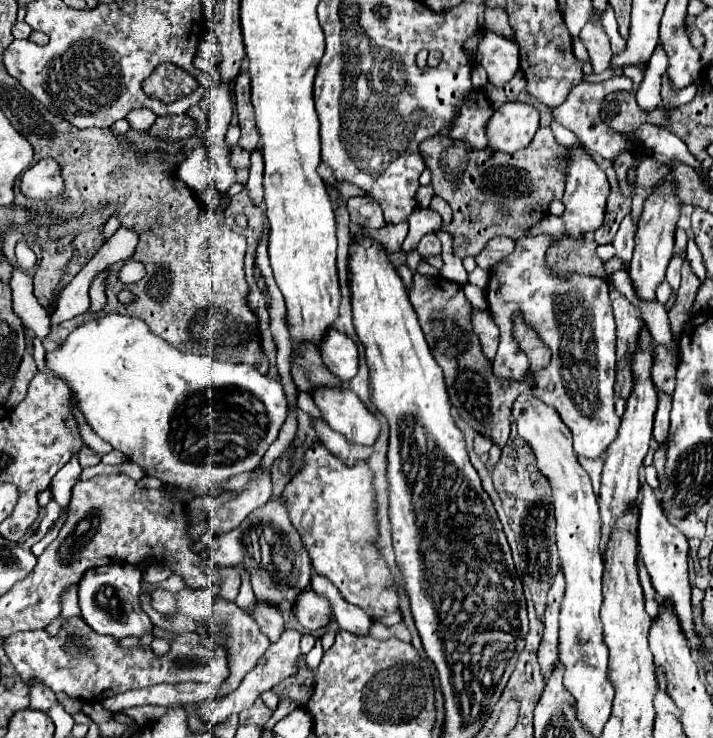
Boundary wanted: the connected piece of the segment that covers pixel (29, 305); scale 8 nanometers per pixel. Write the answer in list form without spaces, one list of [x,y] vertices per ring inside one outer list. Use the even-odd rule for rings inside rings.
[[[13,265],[9,285],[13,289],[15,313],[21,317],[23,325],[29,325],[33,329],[35,337],[43,341],[49,335],[51,319],[49,319],[47,311],[43,309],[43,305],[33,295],[33,277],[29,273],[25,273],[23,269],[19,269],[17,265]]]

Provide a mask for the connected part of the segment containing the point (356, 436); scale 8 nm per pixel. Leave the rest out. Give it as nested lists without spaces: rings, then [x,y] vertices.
[[[343,387],[317,389],[313,399],[329,427],[339,431],[349,443],[371,447],[377,441],[381,425],[353,391]]]

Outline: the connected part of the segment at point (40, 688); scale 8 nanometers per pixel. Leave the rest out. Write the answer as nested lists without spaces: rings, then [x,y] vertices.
[[[31,681],[31,709],[47,713],[55,703],[55,693],[47,685],[43,685],[41,681]]]

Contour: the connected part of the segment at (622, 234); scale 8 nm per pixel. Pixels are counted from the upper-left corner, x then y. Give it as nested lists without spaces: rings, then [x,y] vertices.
[[[629,213],[621,221],[621,227],[619,227],[619,231],[617,231],[615,239],[613,239],[613,245],[615,245],[615,251],[617,251],[615,255],[621,257],[621,259],[625,259],[625,261],[631,259],[633,249],[635,249],[635,229],[637,229],[637,225],[635,225],[631,213]]]

